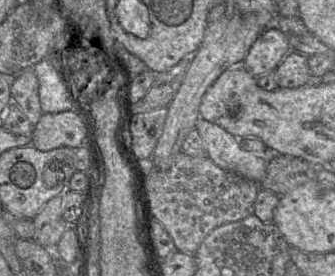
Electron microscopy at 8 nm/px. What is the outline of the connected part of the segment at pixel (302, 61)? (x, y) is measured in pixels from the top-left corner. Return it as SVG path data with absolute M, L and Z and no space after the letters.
M291 52L274 70L275 80L281 88L299 88L311 82L308 57L300 52Z

